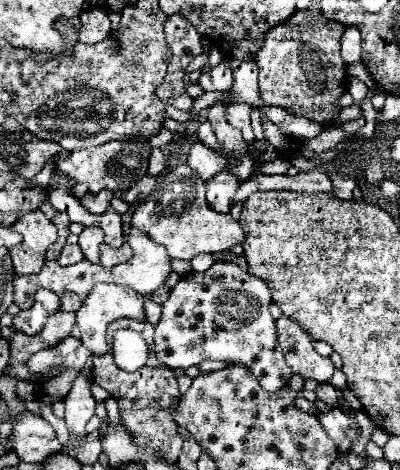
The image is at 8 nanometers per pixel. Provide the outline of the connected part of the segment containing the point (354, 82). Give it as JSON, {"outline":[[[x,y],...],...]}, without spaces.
{"outline":[[[349,75],[349,93],[353,95],[355,103],[357,103],[357,105],[361,105],[361,103],[363,103],[363,99],[369,95],[369,89],[367,89],[367,87],[357,79],[357,77]]]}

